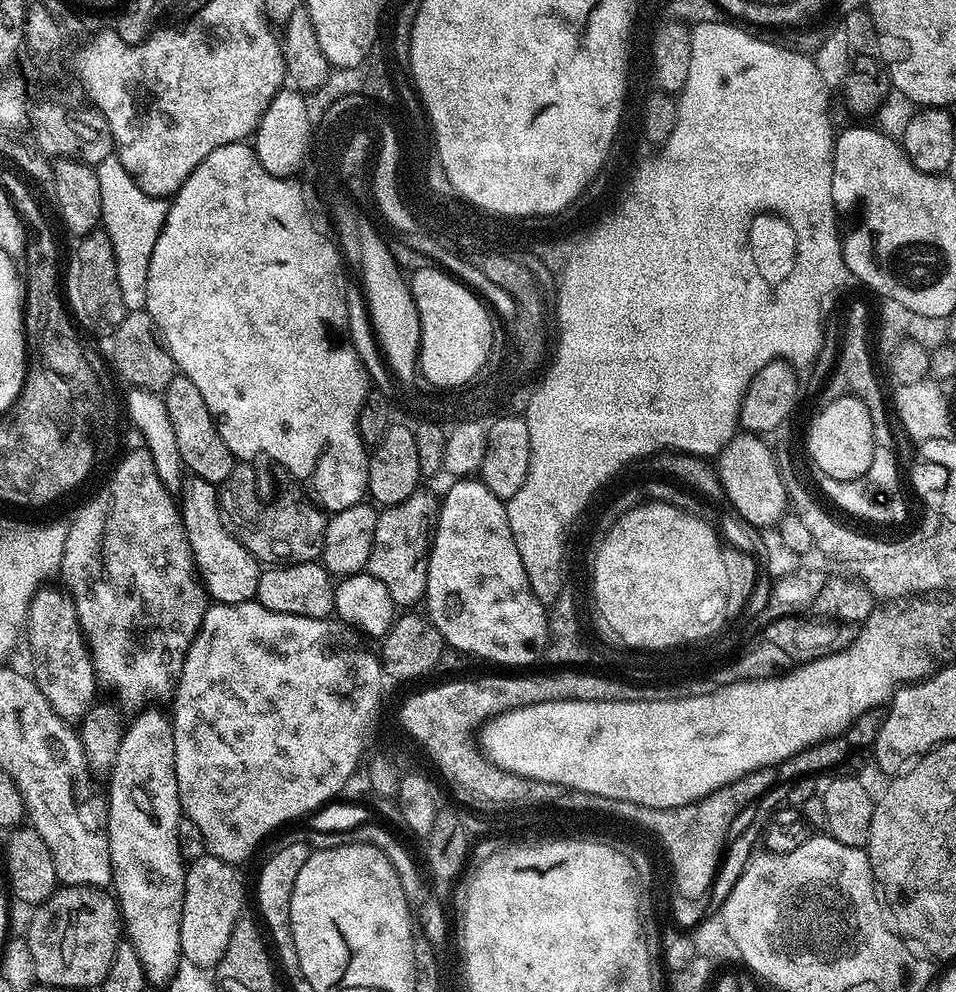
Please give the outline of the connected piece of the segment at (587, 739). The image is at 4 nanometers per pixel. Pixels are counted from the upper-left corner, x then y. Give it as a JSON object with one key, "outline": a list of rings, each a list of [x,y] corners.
{"outline":[[[890,610],[878,615],[872,612],[843,650],[793,667],[796,669],[782,678],[740,681],[680,700],[551,700],[511,708],[483,722],[478,748],[488,763],[501,772],[557,789],[568,788],[644,807],[677,808],[693,804],[754,770],[780,765],[819,740],[847,733],[860,715],[871,713],[880,703],[883,705],[895,689],[923,680],[918,642],[904,619]]]}

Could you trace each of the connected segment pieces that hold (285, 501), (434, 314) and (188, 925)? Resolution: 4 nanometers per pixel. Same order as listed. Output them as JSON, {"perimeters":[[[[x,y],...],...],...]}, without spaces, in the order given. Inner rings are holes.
{"perimeters":[[[[237,462],[230,470],[230,478],[218,485],[220,513],[226,530],[238,538],[238,542],[242,542],[242,546],[246,546],[248,553],[261,565],[283,566],[319,561],[324,554],[325,513],[307,495],[295,496],[292,492],[284,492],[277,500],[263,500],[252,467],[251,463]]],[[[436,266],[413,271],[410,287],[422,329],[419,375],[425,381],[436,380],[440,384],[455,384],[471,376],[480,361],[487,360],[494,339],[494,320],[485,301],[456,276]]],[[[207,854],[187,865],[180,927],[180,955],[185,961],[212,970],[226,954],[230,930],[241,920],[244,908],[244,880],[236,872],[233,865]]]]}

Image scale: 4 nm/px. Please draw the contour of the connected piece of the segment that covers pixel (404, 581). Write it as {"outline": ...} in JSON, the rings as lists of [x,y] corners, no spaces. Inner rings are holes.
{"outline":[[[418,490],[401,504],[387,505],[380,512],[378,526],[374,526],[374,546],[366,571],[386,586],[396,606],[416,606],[425,599],[428,550],[432,546],[438,500],[424,491]]]}

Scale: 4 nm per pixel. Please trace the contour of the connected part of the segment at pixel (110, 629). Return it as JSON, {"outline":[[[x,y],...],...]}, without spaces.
{"outline":[[[137,446],[136,449],[125,451],[122,457],[120,471],[113,480],[112,487],[102,490],[102,495],[92,507],[85,508],[83,515],[77,520],[75,526],[68,525],[66,534],[66,546],[62,554],[59,575],[64,576],[63,583],[76,603],[80,628],[83,629],[85,639],[89,643],[92,653],[92,665],[96,671],[97,681],[101,685],[110,684],[122,699],[128,704],[140,704],[136,706],[148,706],[159,696],[164,696],[173,691],[177,680],[180,679],[180,671],[186,662],[186,654],[194,642],[194,638],[200,629],[202,618],[210,607],[209,597],[206,595],[204,586],[196,570],[196,564],[192,561],[190,542],[186,538],[184,524],[180,520],[180,510],[173,493],[166,486],[162,486],[162,478],[158,478],[158,470],[154,470],[154,458],[150,458],[147,448]]]}

